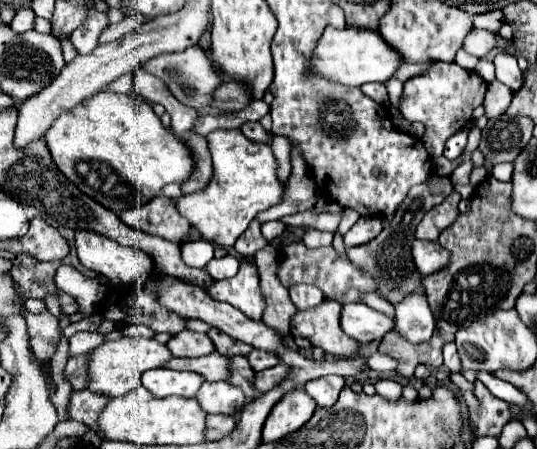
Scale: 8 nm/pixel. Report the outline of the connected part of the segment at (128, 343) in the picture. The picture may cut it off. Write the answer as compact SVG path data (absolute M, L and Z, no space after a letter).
M124 336L114 342L106 342L100 348L96 348L90 354L88 362L88 374L90 374L90 384L88 390L100 392L106 396L122 396L134 388L138 388L140 376L150 370L150 368L162 368L172 360L172 354L168 346L156 342L154 338L144 338L144 336Z

